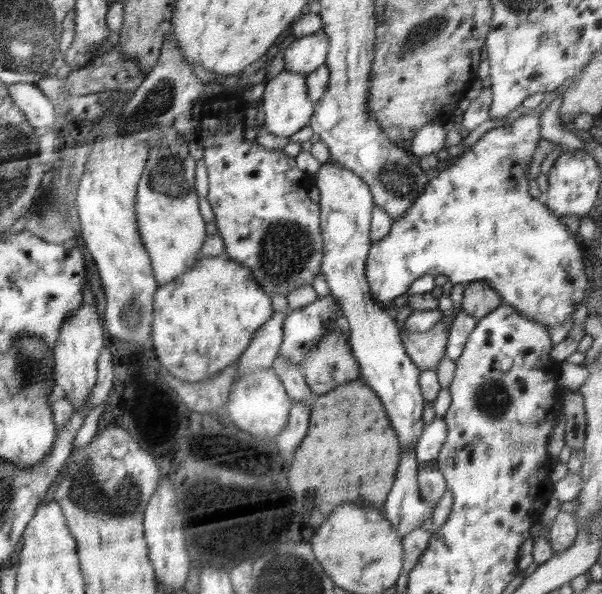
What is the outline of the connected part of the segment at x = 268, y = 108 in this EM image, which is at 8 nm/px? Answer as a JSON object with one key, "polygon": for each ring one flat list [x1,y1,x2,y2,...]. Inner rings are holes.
{"polygon":[[284,69,274,78,268,78,265,82,266,90,261,99,260,108,264,110,264,125,270,134,277,137,290,137,296,134,304,126,308,126,314,114,315,104,309,98,309,89,306,85,305,74,289,72]]}

